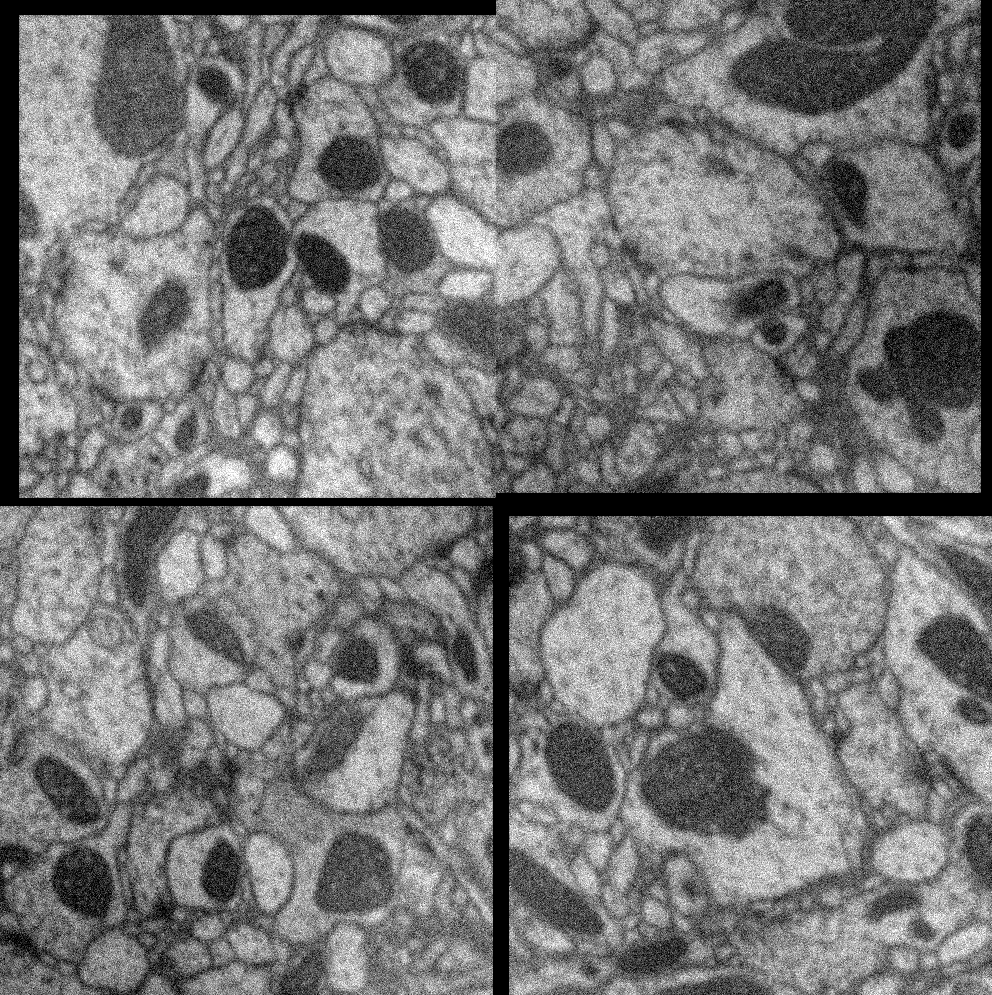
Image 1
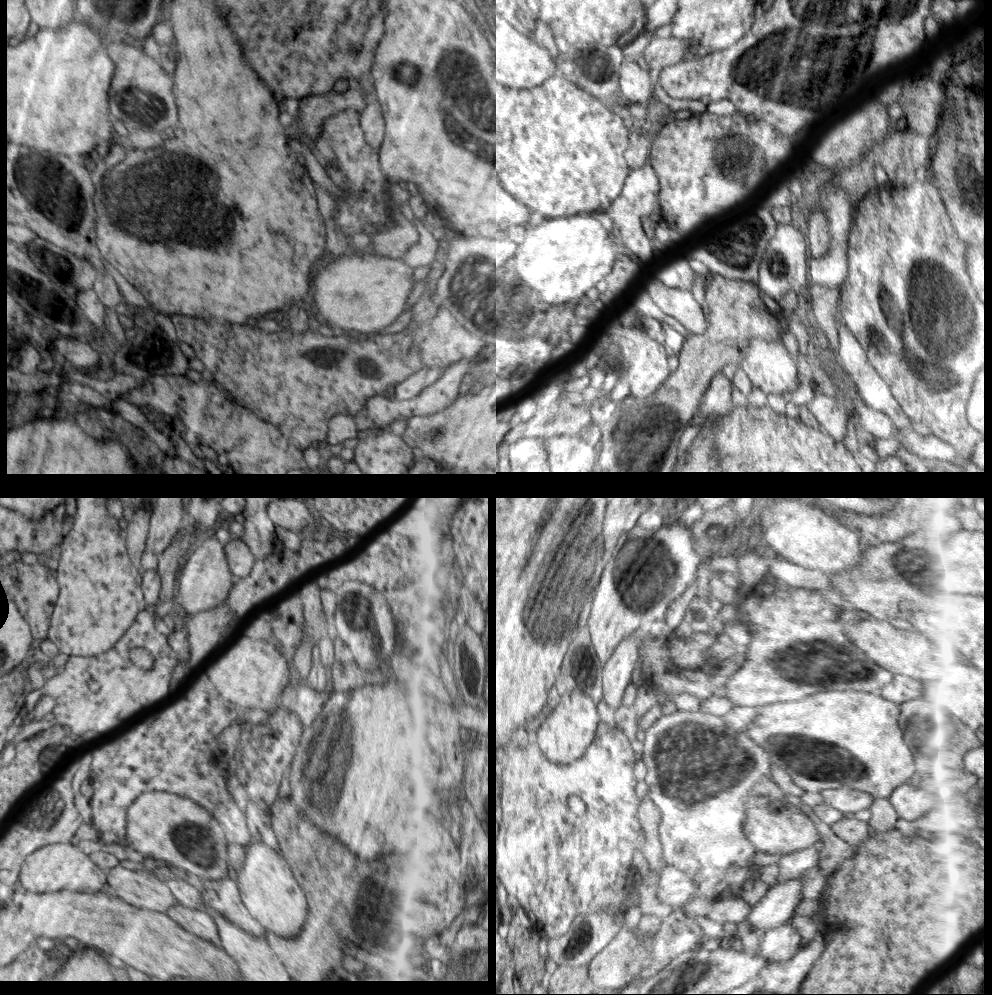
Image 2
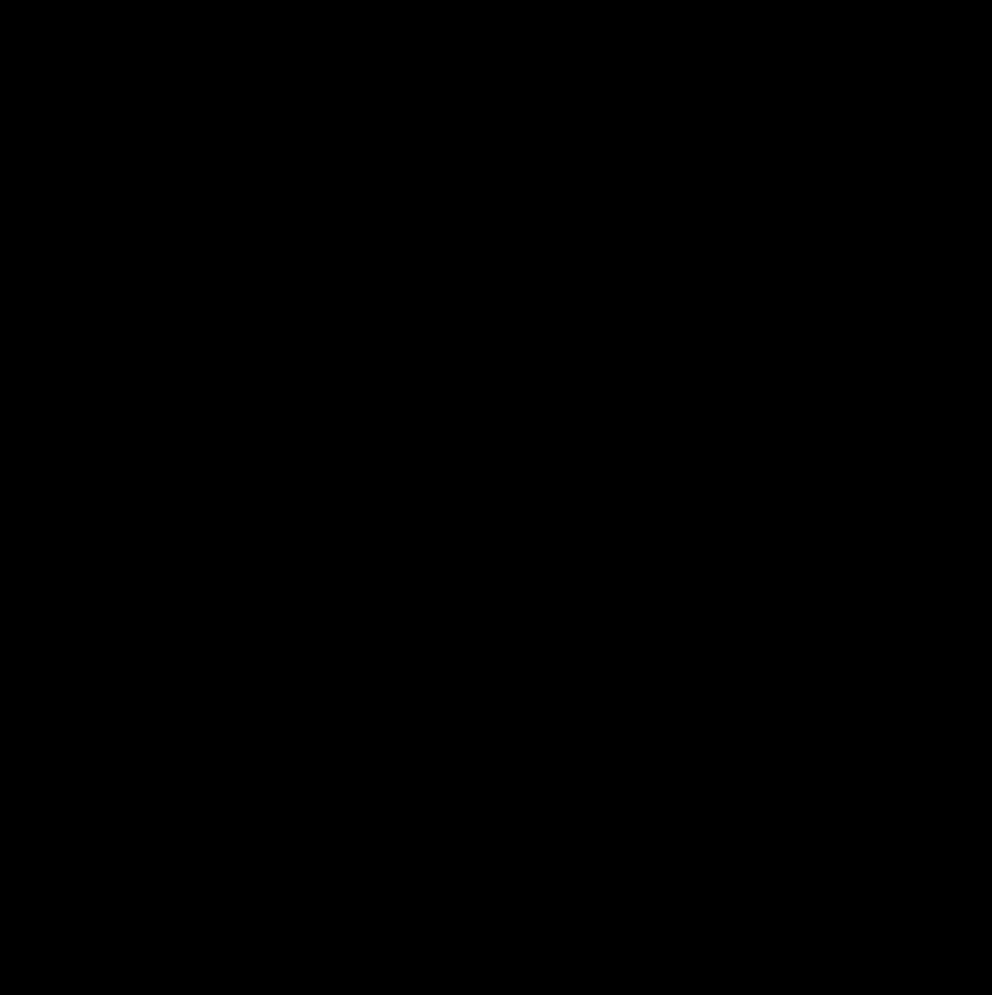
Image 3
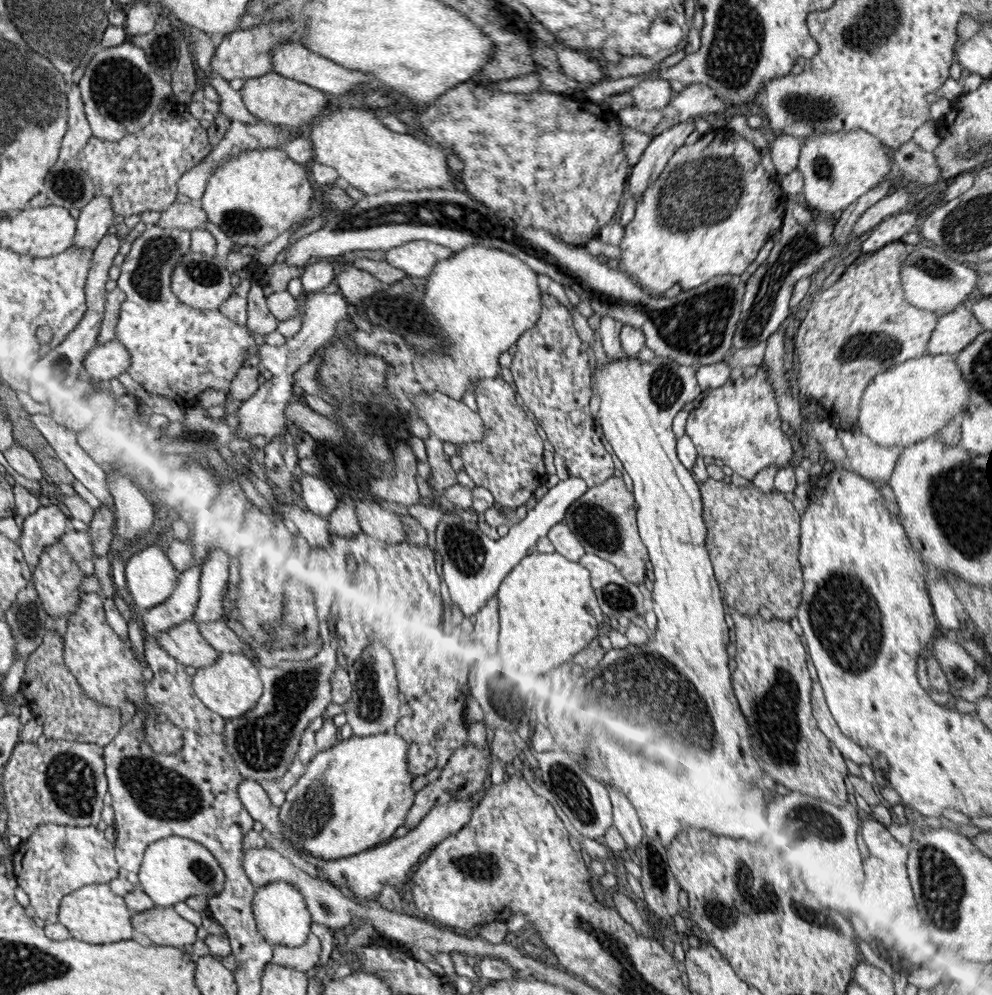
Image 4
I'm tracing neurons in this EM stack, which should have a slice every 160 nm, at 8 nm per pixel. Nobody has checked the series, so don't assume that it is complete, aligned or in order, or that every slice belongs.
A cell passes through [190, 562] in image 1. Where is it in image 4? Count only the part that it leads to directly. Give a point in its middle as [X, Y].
[150, 578]

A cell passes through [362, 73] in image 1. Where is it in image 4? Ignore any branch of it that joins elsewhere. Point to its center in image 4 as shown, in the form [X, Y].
[210, 0]

